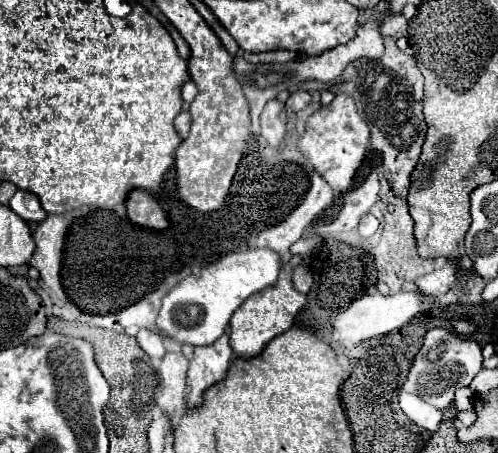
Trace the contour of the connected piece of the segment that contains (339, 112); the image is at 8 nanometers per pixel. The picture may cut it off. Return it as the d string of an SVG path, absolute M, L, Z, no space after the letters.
M337 94L329 106L321 106L307 118L305 134L297 140L297 152L335 190L335 194L343 194L351 190L353 178L367 156L369 142L371 128L357 114L353 96Z

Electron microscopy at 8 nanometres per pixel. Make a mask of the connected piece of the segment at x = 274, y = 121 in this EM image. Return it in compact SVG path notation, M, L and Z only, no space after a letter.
M269 100L261 114L261 136L271 144L279 146L287 132L285 106L279 100Z

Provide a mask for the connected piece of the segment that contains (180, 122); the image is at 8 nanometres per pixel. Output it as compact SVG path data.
M189 110L181 112L181 114L175 118L175 130L179 132L181 138L187 138L187 136L189 136L189 130L191 130L191 114L189 114Z

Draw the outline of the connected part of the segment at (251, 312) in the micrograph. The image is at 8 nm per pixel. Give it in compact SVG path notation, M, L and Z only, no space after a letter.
M290 263L283 266L277 279L277 286L273 286L273 290L261 290L261 294L253 294L251 298L247 298L243 302L241 310L237 310L233 314L233 318L231 318L231 346L237 356L251 358L251 356L259 354L271 338L279 336L281 332L285 332L293 326L297 312L307 304L307 294L301 294L293 288L292 272Z

